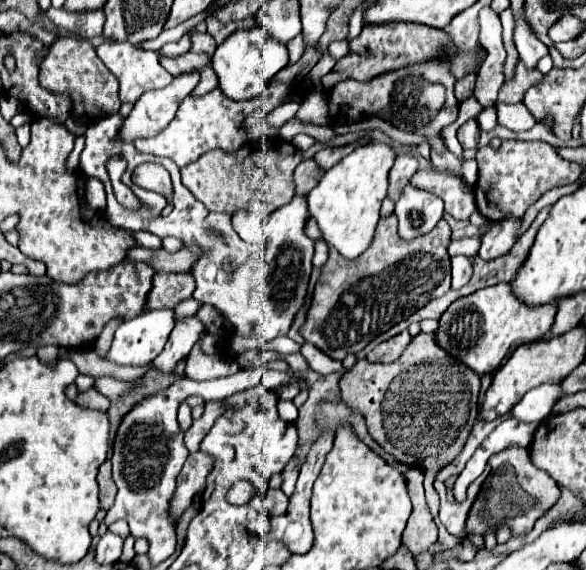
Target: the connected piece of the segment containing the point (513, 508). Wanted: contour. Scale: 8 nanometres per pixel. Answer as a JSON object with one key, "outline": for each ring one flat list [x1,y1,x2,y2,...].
{"outline":[[507,447,505,451,491,457,491,475,483,485,483,493,477,497,467,519,467,531,483,535,487,529,509,525,513,535,531,531,533,523,559,499,561,491,557,483,545,473,533,467,527,449]]}

